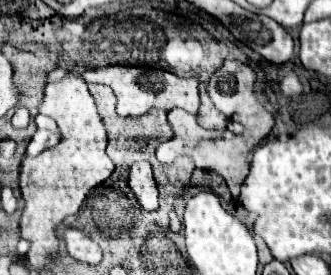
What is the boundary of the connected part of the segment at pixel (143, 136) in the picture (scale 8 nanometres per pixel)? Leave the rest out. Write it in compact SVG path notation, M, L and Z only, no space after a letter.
M109 112L109 156L117 166L129 167L138 160L155 162L155 146L173 136L163 114L121 118Z

